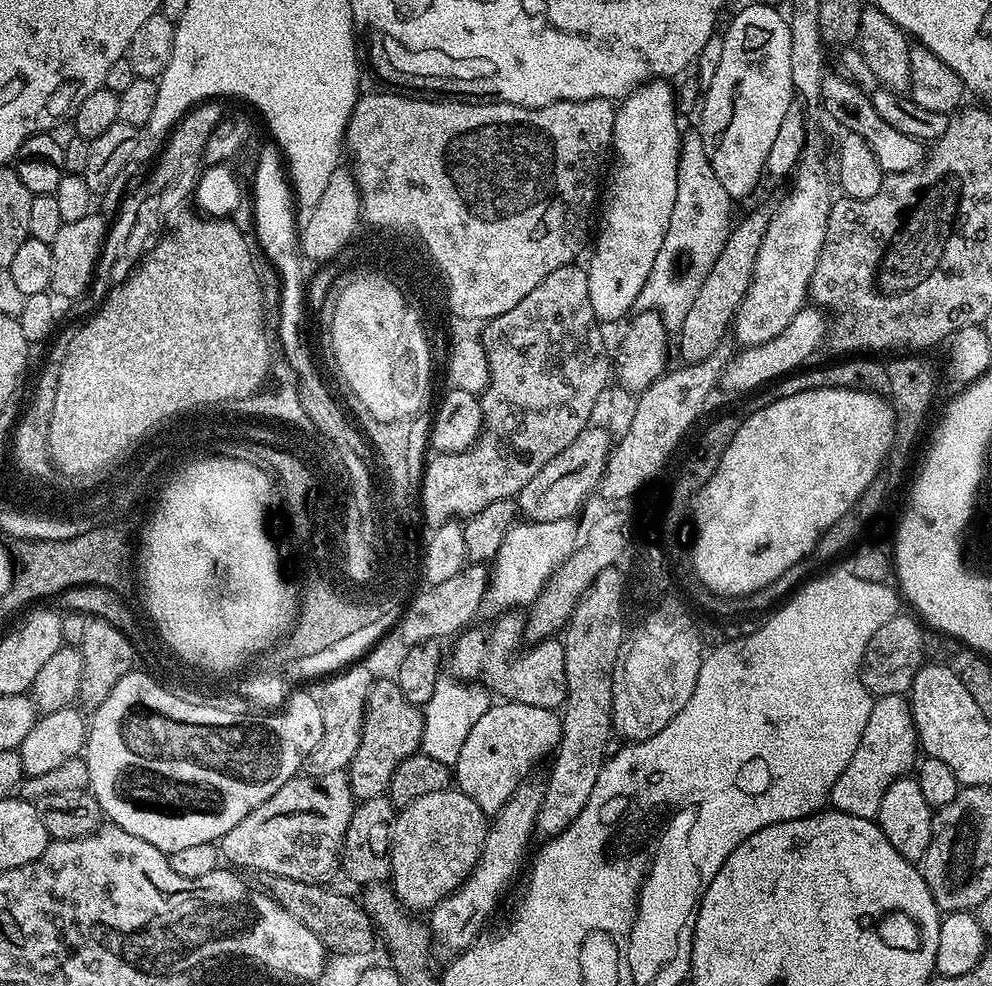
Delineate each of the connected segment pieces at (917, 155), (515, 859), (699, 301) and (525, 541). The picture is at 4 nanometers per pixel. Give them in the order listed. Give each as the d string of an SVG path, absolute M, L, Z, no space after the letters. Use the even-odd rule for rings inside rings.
M832 74L825 75L822 82L821 107L827 114L847 132L858 134L866 140L874 152L878 164L886 174L893 172L905 172L908 169L916 168L926 155L925 145L910 138L909 135L901 134L887 125L874 110L872 99L856 82L850 78L840 80Z
M525 782L514 790L512 797L502 806L500 812L491 817L486 834L486 842L482 846L482 854L474 866L474 870L446 898L442 898L427 913L426 923L432 936L432 946L437 953L447 958L455 958L466 951L481 935L488 915L496 908L496 902L504 887L511 882L524 855L528 852L528 843L537 831L536 819L539 807L542 806L544 789L538 783Z
M756 208L749 216L738 219L731 225L725 238L725 244L717 258L713 260L710 272L699 281L700 288L693 291L695 301L690 312L682 321L678 331L680 338L680 356L685 365L701 362L713 353L714 346L726 337L736 318L736 312L748 292L752 281L754 262L758 258L758 250L762 250L762 238L766 238L766 230L772 221L769 209Z
M569 518L552 522L517 522L502 538L496 559L491 561L488 589L484 592L484 604L496 610L514 610L520 605L531 605L548 587L548 581L557 568L576 551L576 520Z

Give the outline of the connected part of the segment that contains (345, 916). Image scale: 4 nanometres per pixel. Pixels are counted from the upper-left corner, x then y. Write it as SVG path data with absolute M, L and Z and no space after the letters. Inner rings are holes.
M268 876L264 885L268 894L310 928L323 942L327 951L338 956L366 956L378 944L378 936L361 903L346 894L330 890L325 885L298 882L281 876Z

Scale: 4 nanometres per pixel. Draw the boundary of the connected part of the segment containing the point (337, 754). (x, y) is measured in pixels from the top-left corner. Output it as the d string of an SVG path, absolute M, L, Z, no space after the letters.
M360 662L353 663L335 674L329 675L320 688L318 703L322 714L322 738L311 745L308 758L302 768L307 775L318 777L335 772L344 772L358 750L362 734L364 711L367 710L367 695L373 684L370 670Z

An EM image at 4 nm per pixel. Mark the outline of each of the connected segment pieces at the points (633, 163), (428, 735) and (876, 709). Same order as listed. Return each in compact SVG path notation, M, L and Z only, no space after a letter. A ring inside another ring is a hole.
M664 78L650 80L619 101L616 109L611 147L614 160L616 156L616 165L612 168L612 177L609 180L607 177L606 187L603 189L602 199L598 204L600 229L597 232L595 229L596 245L592 248L592 257L586 261L590 306L594 306L594 314L601 322L620 320L635 309L636 299L648 278L650 266L653 265L658 250L662 249L662 240L673 213L674 200L678 191L682 128L676 125L676 96L668 84L671 83Z
M452 674L441 675L439 684L434 686L434 695L431 702L423 705L424 729L422 730L419 751L426 753L430 758L449 766L455 765L456 753L466 742L466 734L470 734L470 726L486 714L490 707L489 689L476 682L465 682Z
M877 696L872 701L870 718L866 722L866 730L862 730L862 738L858 742L858 750L854 750L854 758L850 766L834 782L830 804L835 811L854 814L858 818L873 819L882 806L882 794L900 776L907 776L913 771L918 760L918 741L916 727L912 717L912 705L904 696Z

